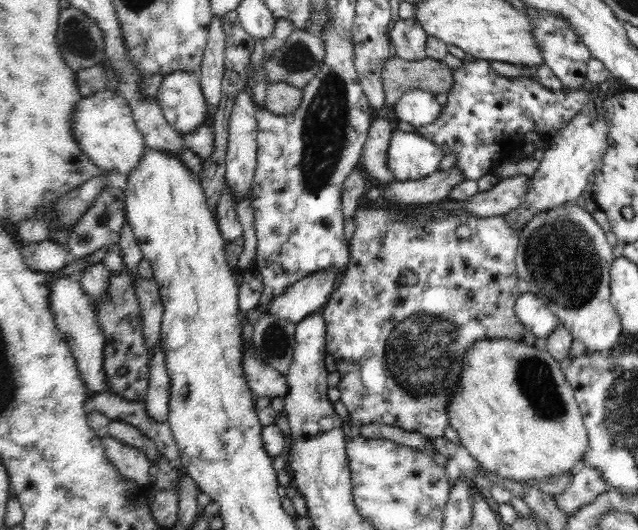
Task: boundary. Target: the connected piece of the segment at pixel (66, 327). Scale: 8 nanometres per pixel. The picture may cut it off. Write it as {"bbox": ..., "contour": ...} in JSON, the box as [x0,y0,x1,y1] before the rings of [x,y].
{"bbox":[47,271,108,393],"contour":[[[59,271],[52,273],[52,277],[47,284],[49,286],[49,307],[54,316],[55,324],[67,337],[69,347],[73,351],[73,357],[77,359],[79,373],[81,373],[81,378],[85,381],[86,386],[95,393],[97,391],[108,391],[105,386],[104,372],[102,372],[104,336],[97,326],[91,299],[82,289],[79,281],[73,280],[71,276],[65,275],[65,273],[61,275]]]}

